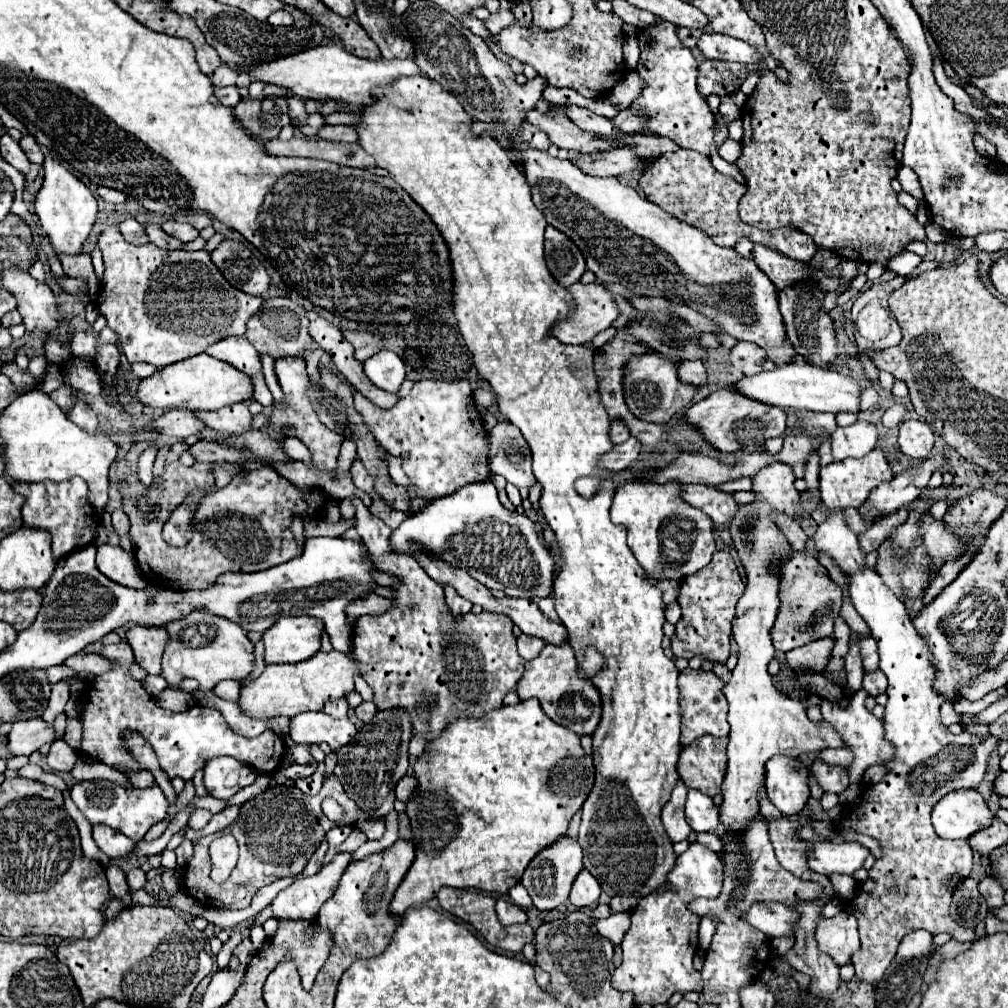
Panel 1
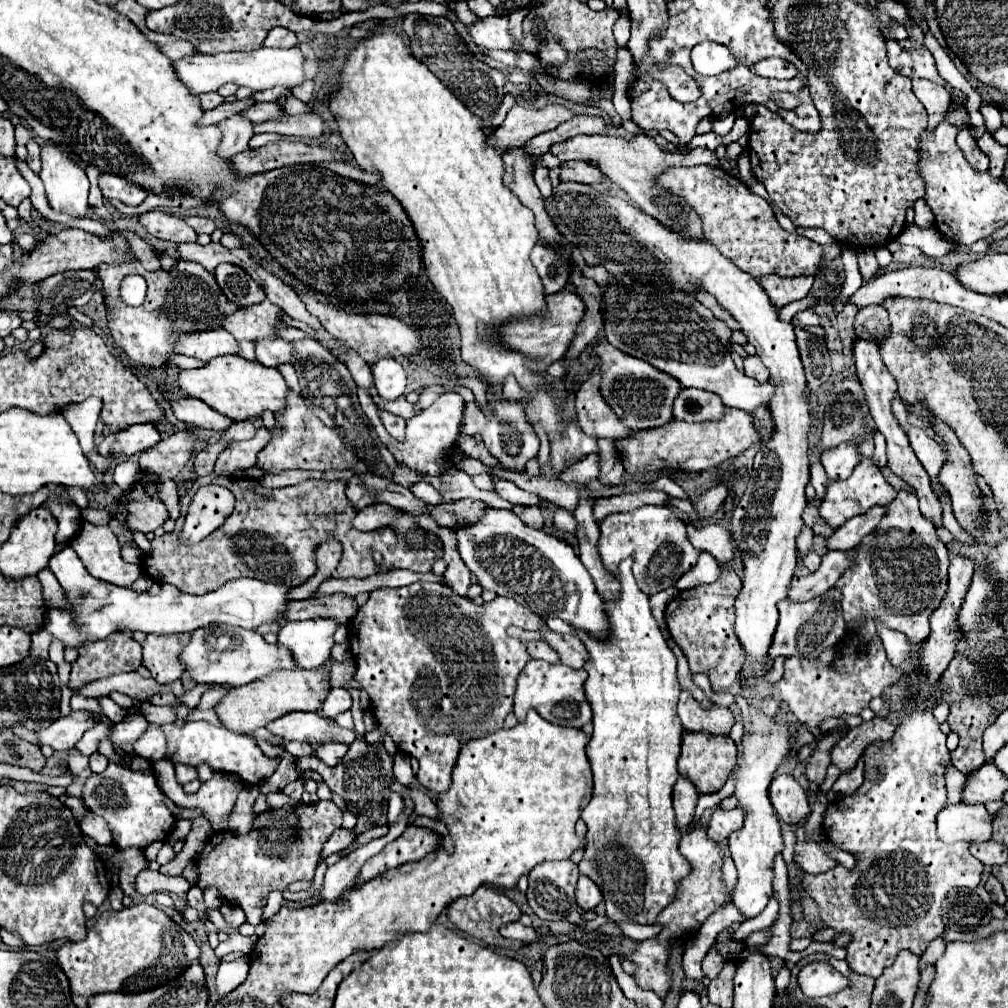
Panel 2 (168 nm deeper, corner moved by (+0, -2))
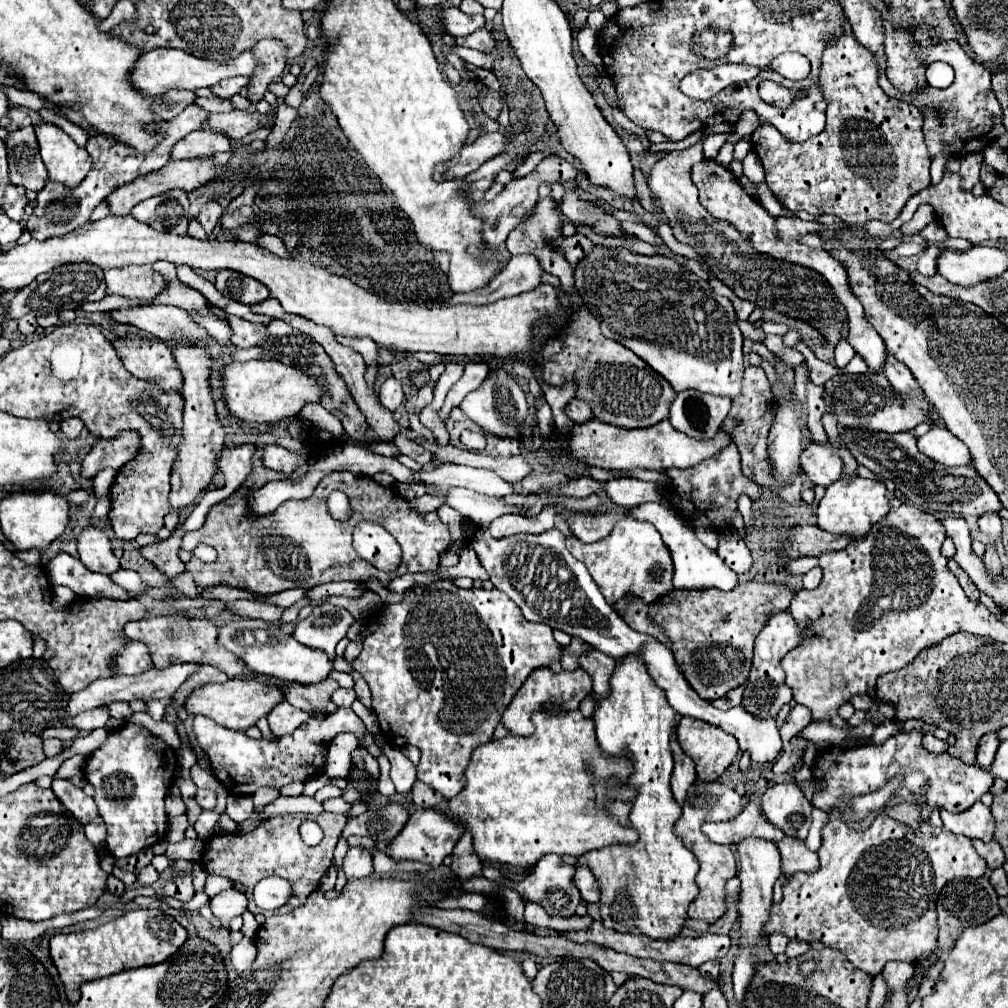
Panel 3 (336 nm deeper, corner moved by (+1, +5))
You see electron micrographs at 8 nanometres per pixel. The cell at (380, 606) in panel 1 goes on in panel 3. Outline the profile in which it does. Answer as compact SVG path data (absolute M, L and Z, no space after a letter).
M239 599L239 601L231 601L227 605L227 609L237 615L237 617L247 617L247 619L263 619L263 621L279 621L281 617L281 609L269 603L259 603L253 599Z

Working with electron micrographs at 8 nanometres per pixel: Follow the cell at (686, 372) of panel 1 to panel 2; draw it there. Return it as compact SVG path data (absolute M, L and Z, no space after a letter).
M682 388L682 392L674 400L674 418L678 420L686 420L686 422L718 420L722 412L724 412L722 400L708 390Z

